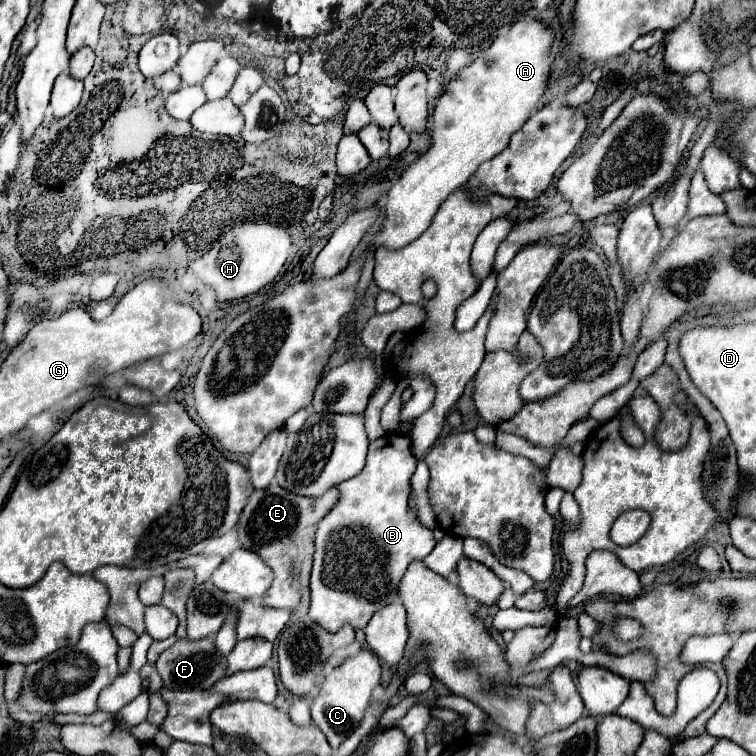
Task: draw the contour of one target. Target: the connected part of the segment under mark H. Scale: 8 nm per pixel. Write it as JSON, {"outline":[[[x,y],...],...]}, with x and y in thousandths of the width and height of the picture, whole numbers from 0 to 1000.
{"outline":[[[325,294],[302,304],[272,339],[254,349],[254,357],[283,381],[291,399],[304,399],[341,386],[360,373],[384,336],[386,317],[376,302],[357,299],[354,294]]]}

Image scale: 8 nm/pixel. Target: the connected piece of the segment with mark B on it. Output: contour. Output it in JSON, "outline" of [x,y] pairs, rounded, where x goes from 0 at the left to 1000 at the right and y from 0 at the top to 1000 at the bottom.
{"outline":[[[516,571],[489,585],[487,611],[474,630],[442,643],[450,651],[450,659],[444,661],[444,669],[439,669],[439,675],[421,690],[418,701],[418,730],[410,765],[413,796],[407,810],[410,817],[431,833],[444,836],[452,825],[481,831],[500,804],[516,799],[516,794],[526,788],[526,772],[540,746],[548,741],[561,741],[577,722],[571,701],[556,693],[550,672],[542,669],[542,632],[548,622],[550,606],[542,598],[542,574]]]}

